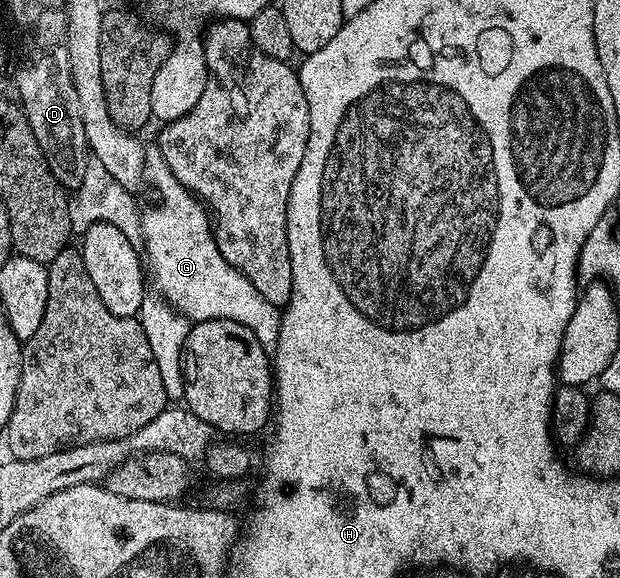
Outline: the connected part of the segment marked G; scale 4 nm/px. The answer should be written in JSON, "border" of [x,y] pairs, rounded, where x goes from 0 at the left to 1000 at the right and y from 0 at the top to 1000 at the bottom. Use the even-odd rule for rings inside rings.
{"border":[[[245,253],[235,263],[235,311],[245,317],[248,330],[258,337],[258,355],[231,369],[232,377],[232,420],[229,424],[231,441],[235,445],[237,462],[242,465],[242,484],[252,490],[250,503],[263,512],[285,540],[292,542],[305,557],[319,554],[376,554],[377,557],[390,557],[403,571],[410,571],[410,585],[416,585],[416,592],[423,592],[423,599],[434,606],[444,604],[448,592],[448,578],[452,576],[452,548],[453,535],[447,528],[429,522],[429,516],[423,516],[423,509],[410,498],[410,488],[403,488],[403,481],[392,478],[377,460],[371,460],[371,453],[365,453],[365,446],[358,443],[352,426],[348,424],[348,403],[345,400],[345,382],[339,372],[337,362],[318,341],[311,339],[303,327],[295,325],[281,308],[281,301],[273,294],[263,272],[258,270],[256,254]]]}

